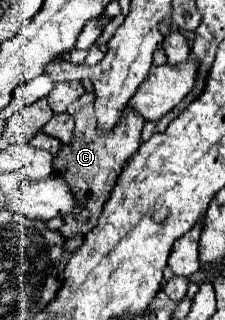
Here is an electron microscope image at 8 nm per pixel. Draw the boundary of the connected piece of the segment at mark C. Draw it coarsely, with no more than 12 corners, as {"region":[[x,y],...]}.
{"region":[[93,92],[67,108],[73,140],[53,156],[81,208],[63,218],[65,240],[85,236],[145,118],[125,108],[117,128],[95,132]]}

